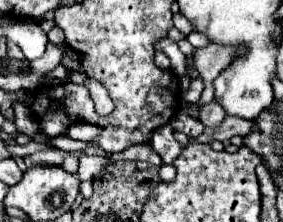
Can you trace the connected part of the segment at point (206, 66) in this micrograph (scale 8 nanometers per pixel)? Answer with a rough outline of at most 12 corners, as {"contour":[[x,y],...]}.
{"contour":[[208,44],[194,54],[206,95],[183,112],[198,118],[214,100],[213,80],[234,60],[234,48]]}

